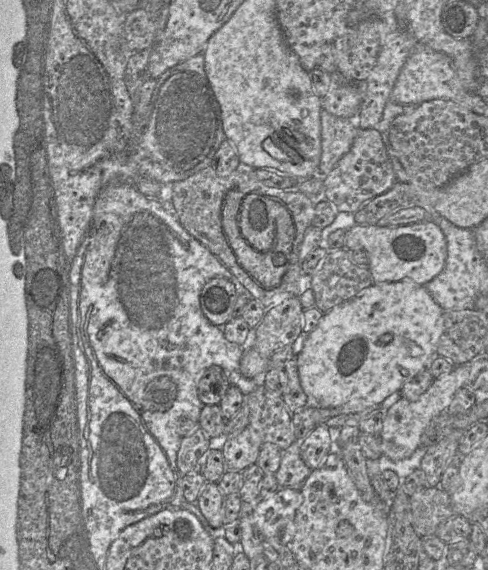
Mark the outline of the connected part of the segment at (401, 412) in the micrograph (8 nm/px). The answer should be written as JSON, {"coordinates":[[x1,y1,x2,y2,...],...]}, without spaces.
{"coordinates":[[470,363,457,365,447,374,434,378,429,388,417,401,399,399,387,411,383,420,380,440,383,455,391,460,401,460,410,457,420,446,421,436,427,429,431,420,446,412,455,392,464,387,470,373]]}

